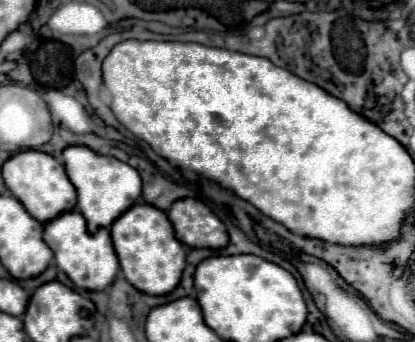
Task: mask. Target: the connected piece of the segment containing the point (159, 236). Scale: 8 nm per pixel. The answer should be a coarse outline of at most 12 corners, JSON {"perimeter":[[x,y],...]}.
{"perimeter":[[133,205],[111,225],[125,279],[171,293],[185,245],[167,215]]}

